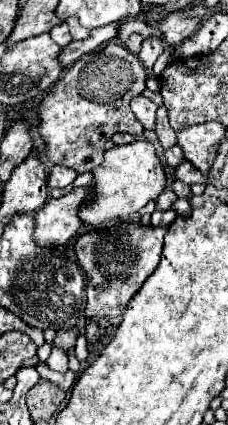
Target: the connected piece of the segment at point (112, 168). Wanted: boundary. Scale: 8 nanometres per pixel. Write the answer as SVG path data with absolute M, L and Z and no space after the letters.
M137 139L129 145L115 145L113 149L107 149L103 163L95 167L91 175L93 197L85 201L85 205L81 205L79 209L79 219L87 225L101 225L105 221L137 213L141 207L147 205L147 201L157 199L161 191L167 187L163 165L155 155L155 147L145 139Z

